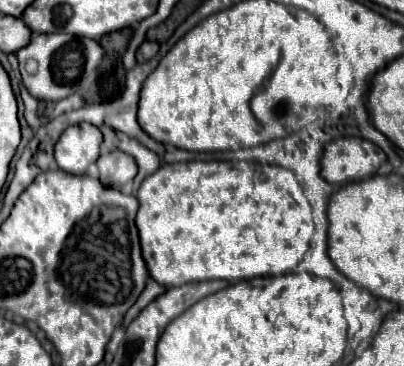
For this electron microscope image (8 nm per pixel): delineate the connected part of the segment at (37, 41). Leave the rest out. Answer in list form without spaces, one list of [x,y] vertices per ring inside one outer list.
[[[46,33],[36,35],[30,45],[16,53],[22,73],[22,83],[28,93],[40,101],[60,101],[72,95],[72,87],[66,83],[56,83],[52,77],[52,57],[68,43],[76,41],[74,35],[68,33]]]

